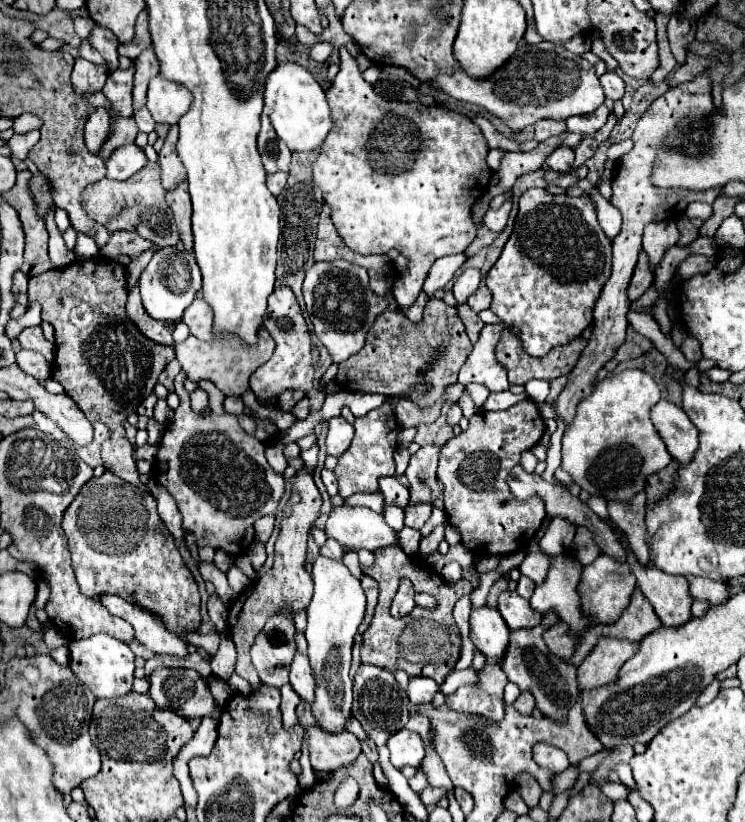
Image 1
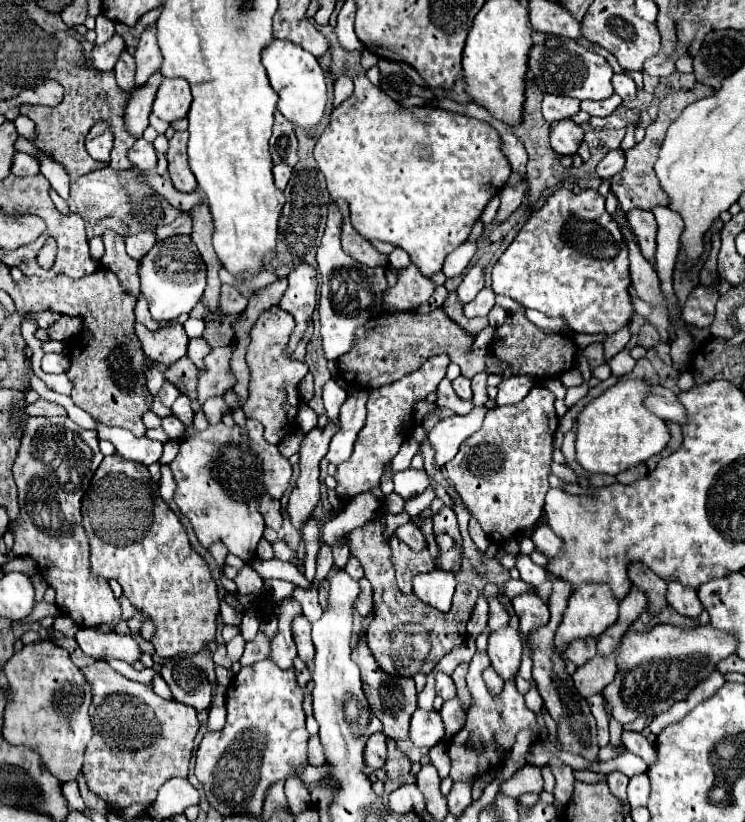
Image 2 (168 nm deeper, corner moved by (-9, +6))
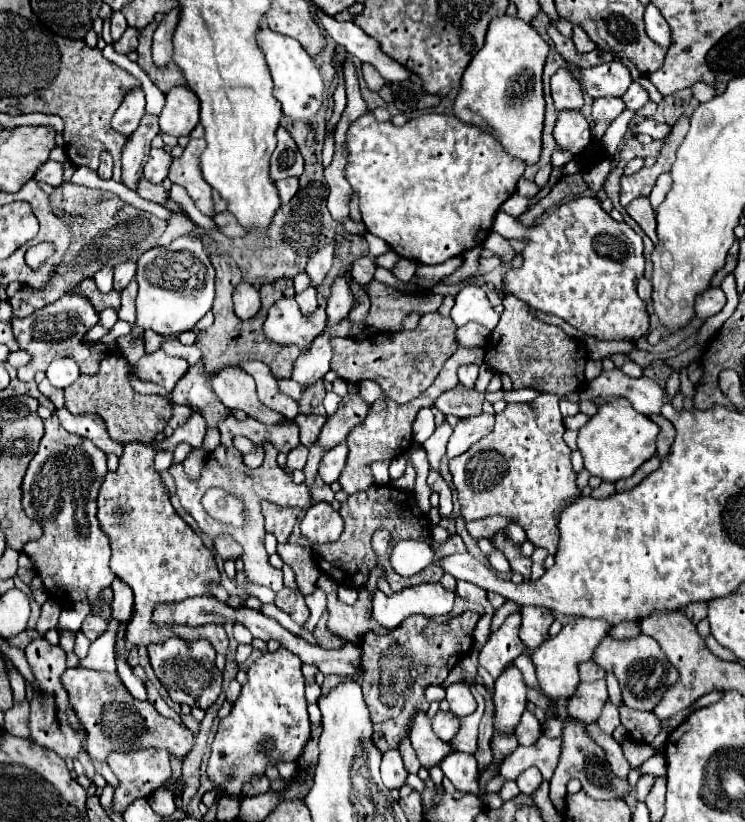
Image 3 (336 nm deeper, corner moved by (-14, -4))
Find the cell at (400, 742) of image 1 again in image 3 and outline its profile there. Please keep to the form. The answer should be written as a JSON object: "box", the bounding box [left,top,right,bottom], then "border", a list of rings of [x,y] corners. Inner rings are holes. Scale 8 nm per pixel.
{"box":[430,710,460,742],"border":[[[442,710],[430,720],[430,724],[432,724],[434,734],[436,734],[442,742],[450,742],[452,736],[454,736],[454,734],[458,732],[458,728],[460,728],[460,720],[458,720],[456,716],[452,716],[452,712],[442,712]]]}

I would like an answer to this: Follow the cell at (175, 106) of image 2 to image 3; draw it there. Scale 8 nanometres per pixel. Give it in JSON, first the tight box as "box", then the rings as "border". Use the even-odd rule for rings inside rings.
{"box":[160,86,200,136],"border":[[[176,86],[166,94],[166,104],[160,114],[160,130],[170,136],[188,136],[198,124],[200,102],[186,86]]]}

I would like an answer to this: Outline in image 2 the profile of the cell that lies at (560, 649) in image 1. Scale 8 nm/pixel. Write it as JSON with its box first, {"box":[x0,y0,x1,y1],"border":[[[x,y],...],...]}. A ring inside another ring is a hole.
{"box":[565,638,595,666],"border":[[[581,638],[569,644],[565,650],[565,660],[571,660],[575,666],[587,664],[595,656],[595,638]]]}

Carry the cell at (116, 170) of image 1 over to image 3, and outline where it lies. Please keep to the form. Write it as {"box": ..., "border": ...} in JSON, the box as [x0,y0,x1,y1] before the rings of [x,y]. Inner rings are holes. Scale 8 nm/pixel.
{"box":[144,148,172,184],"border":[[[152,148],[150,156],[148,156],[148,162],[144,166],[144,178],[150,180],[152,184],[162,184],[162,180],[168,176],[170,162],[172,162],[172,158],[170,158],[168,152]]]}

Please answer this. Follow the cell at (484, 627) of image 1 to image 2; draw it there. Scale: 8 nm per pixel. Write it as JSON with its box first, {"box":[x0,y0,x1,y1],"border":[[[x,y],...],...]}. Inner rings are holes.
{"box":[487,626,523,682],"border":[[[507,626],[497,632],[491,632],[487,654],[491,666],[505,682],[517,676],[521,666],[521,650],[523,650],[523,640],[515,628]]]}

